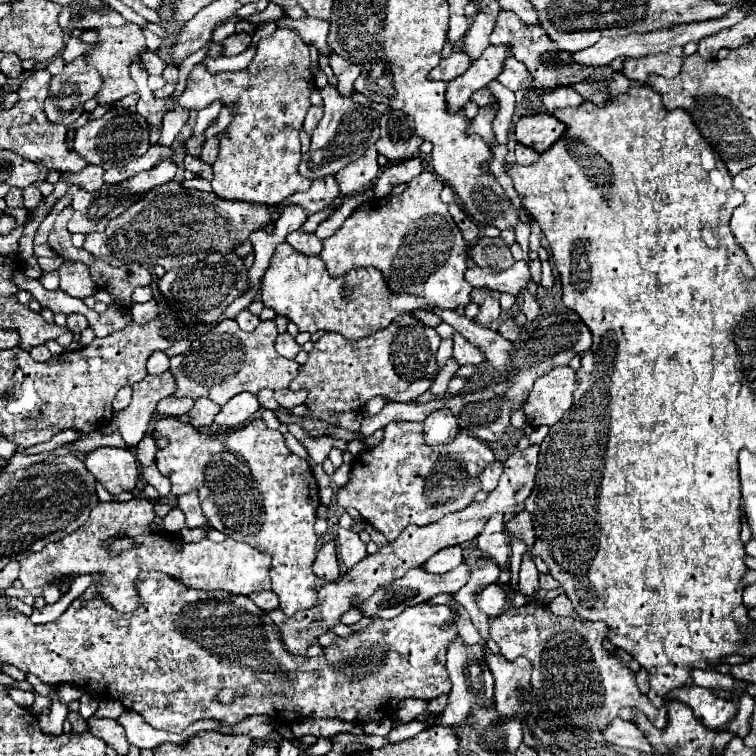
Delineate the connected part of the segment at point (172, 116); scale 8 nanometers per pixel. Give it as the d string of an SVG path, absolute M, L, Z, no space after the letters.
M166 112L164 114L162 134L160 134L160 144L172 144L174 138L176 138L176 134L186 124L186 120L188 120L188 114L186 112Z

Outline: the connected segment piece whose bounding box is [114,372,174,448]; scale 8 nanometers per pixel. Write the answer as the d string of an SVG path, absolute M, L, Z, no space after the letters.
M170 372L158 376L146 374L140 382L132 386L130 406L114 414L114 422L130 448L134 448L148 434L148 426L154 416L158 400L168 398L172 392L174 380Z

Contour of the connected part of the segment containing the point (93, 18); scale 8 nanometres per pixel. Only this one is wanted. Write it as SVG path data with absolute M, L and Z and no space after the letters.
M84 12L80 16L80 20L76 22L76 28L84 28L84 30L98 30L100 32L100 46L94 48L88 54L88 60L94 68L100 70L102 74L102 88L98 92L98 102L100 104L110 104L116 100L122 100L124 96L134 92L134 80L130 78L128 66L132 64L134 58L140 56L142 50L146 50L146 40L142 36L142 30L138 24L132 24L128 20L124 20L118 12Z

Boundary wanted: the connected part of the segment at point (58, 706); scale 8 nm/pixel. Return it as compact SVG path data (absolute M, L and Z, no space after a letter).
M52 698L50 712L46 716L38 716L38 722L40 722L42 732L62 734L62 724L66 720L66 714L68 714L68 706L62 704L58 698Z

